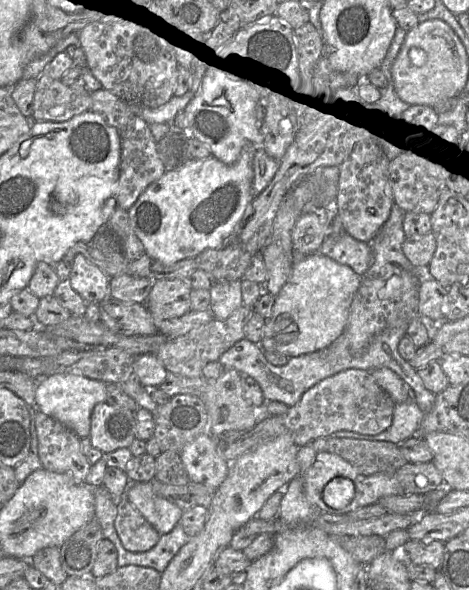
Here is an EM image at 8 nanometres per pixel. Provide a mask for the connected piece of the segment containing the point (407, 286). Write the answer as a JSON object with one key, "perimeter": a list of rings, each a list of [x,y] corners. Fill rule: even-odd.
{"perimeter":[[[393,204],[389,218],[372,240],[372,262],[360,277],[359,288],[350,306],[346,329],[332,344],[312,353],[289,357],[285,365],[275,366],[266,359],[265,352],[259,344],[244,338],[223,353],[218,361],[225,369],[235,369],[243,375],[253,377],[262,389],[265,402],[279,401],[289,407],[296,404],[309,388],[343,370],[357,368],[372,371],[377,368],[389,368],[410,387],[412,398],[419,407],[425,413],[428,412],[435,402],[436,395],[424,386],[418,370],[413,368],[409,361],[404,360],[398,352],[399,341],[406,335],[409,323],[415,317],[420,317],[418,310],[419,287],[423,282],[433,279],[428,266],[413,266],[403,254],[404,214],[396,204]]]}

